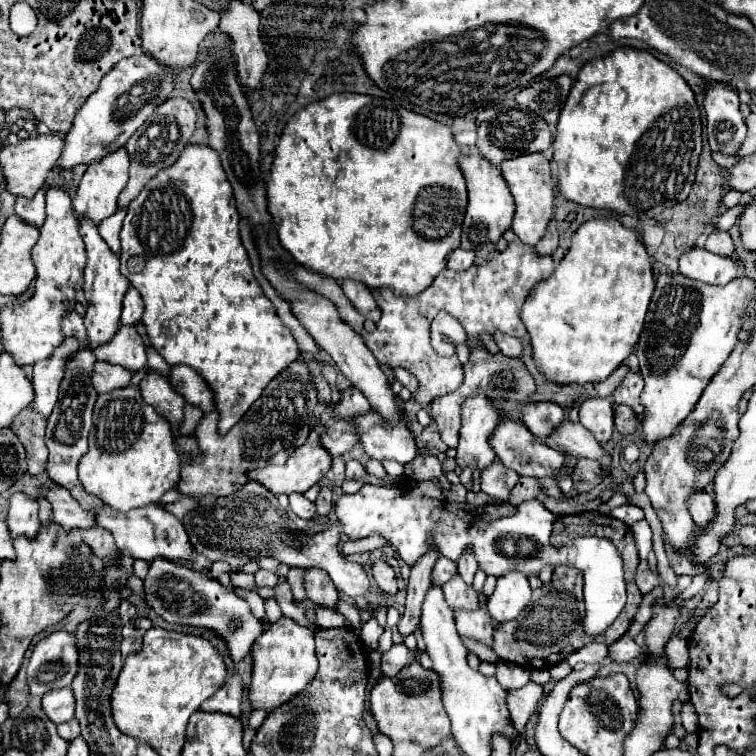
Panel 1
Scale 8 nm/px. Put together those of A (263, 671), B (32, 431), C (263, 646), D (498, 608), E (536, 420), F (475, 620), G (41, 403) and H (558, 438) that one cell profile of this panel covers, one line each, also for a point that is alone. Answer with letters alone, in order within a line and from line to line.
A C
B
D
E
F
G
H

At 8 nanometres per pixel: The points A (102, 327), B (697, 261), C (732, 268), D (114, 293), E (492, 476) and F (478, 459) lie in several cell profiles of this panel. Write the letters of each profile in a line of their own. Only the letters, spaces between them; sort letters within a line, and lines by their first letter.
A D
B C
E
F

